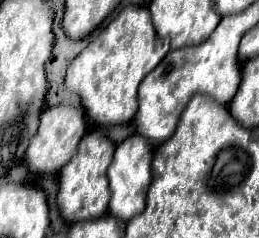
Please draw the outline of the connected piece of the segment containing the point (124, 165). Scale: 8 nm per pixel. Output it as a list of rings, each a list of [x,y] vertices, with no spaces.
[[[139,134],[129,136],[123,140],[117,150],[115,158],[109,166],[109,186],[111,186],[111,200],[109,200],[109,214],[115,216],[117,220],[131,220],[145,208],[145,198],[147,190],[151,184],[151,160],[153,160],[153,150],[147,144],[147,140]]]

